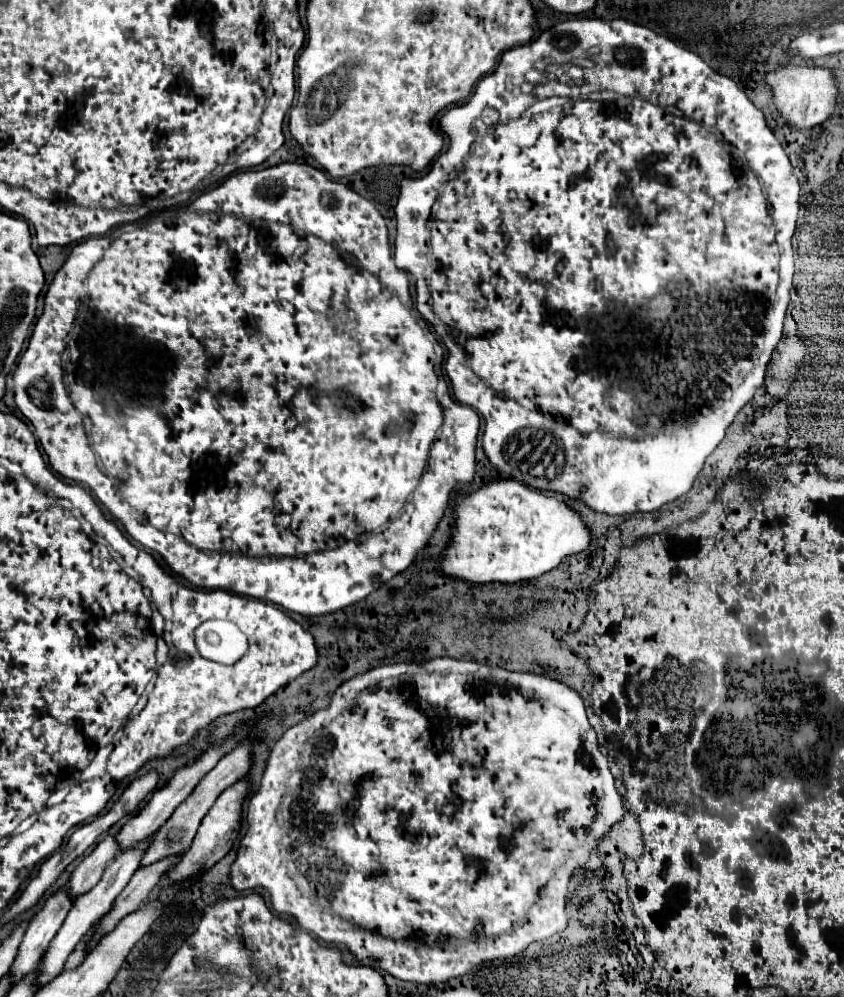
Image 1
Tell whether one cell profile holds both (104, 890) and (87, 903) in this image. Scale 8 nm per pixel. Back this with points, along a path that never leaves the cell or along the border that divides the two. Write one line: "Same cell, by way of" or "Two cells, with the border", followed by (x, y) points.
Same cell, by way of (95, 896)

